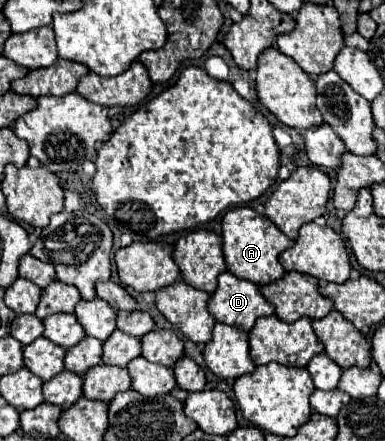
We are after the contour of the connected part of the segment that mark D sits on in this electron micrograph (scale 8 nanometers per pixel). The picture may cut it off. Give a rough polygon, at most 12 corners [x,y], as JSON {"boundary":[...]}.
{"boundary":[[224,271],[208,309],[216,321],[250,331],[274,307],[252,281]]}

